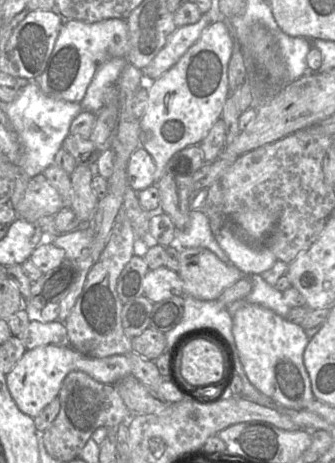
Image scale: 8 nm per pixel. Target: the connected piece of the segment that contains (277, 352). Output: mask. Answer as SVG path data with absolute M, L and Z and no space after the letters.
M248 304L232 317L232 333L245 374L259 392L280 406L294 410L305 409L315 399L303 362L309 339L299 324L261 305Z

